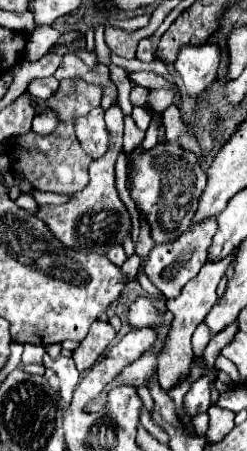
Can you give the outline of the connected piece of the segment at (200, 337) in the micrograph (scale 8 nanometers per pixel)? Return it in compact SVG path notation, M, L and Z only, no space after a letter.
M202 323L202 325L198 325L196 327L196 331L194 331L194 335L192 335L192 349L194 349L194 355L200 359L202 355L202 351L204 351L204 347L206 347L206 343L210 341L210 333L206 333L206 325Z

